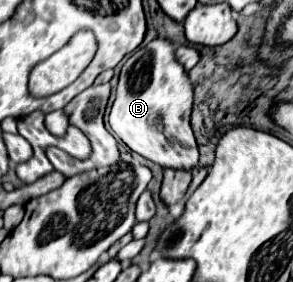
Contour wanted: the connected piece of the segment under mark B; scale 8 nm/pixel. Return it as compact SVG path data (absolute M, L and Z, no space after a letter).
M154 38L150 44L130 54L120 72L108 122L116 138L146 160L162 168L194 170L200 156L190 128L194 88L182 64L174 60L174 48L170 40Z

